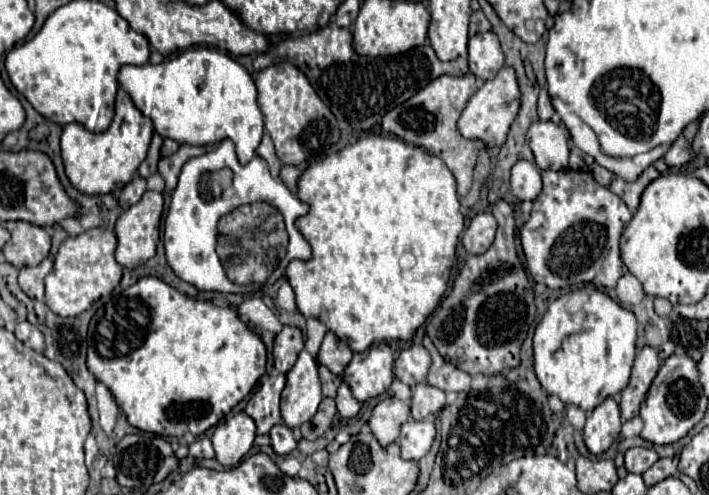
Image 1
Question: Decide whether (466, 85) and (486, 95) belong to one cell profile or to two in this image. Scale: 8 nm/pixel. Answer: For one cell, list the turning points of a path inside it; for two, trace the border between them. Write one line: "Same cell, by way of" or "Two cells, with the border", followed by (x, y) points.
Two cells, with the border (481, 82), (478, 91), (470, 97), (468, 104), (464, 107), (457, 122), (457, 128), (466, 139), (480, 139), (480, 141), (485, 143), (486, 147)

